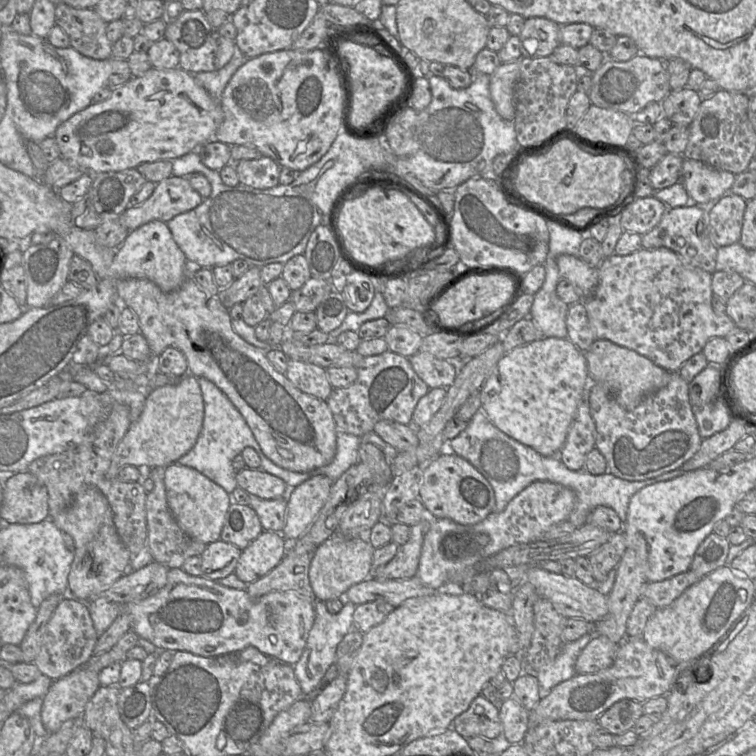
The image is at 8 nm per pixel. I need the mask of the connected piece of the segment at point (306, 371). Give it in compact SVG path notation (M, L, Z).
M288 359L286 377L302 392L327 400L334 389L326 369L304 361Z

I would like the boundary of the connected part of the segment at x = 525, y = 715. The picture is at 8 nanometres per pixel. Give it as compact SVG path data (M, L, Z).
M512 697L501 703L499 717L502 722L502 740L510 744L522 743L528 731L530 711Z

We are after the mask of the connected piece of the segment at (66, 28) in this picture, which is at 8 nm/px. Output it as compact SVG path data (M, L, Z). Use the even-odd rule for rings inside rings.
M56 5L55 24L70 39L70 46L89 58L104 60L112 57L113 43L106 35L107 23L92 8Z

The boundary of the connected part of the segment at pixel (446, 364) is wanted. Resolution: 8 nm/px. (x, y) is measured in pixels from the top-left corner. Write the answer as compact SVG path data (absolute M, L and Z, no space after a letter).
M421 351L409 357L409 362L415 373L430 389L450 387L456 378L460 364Z

